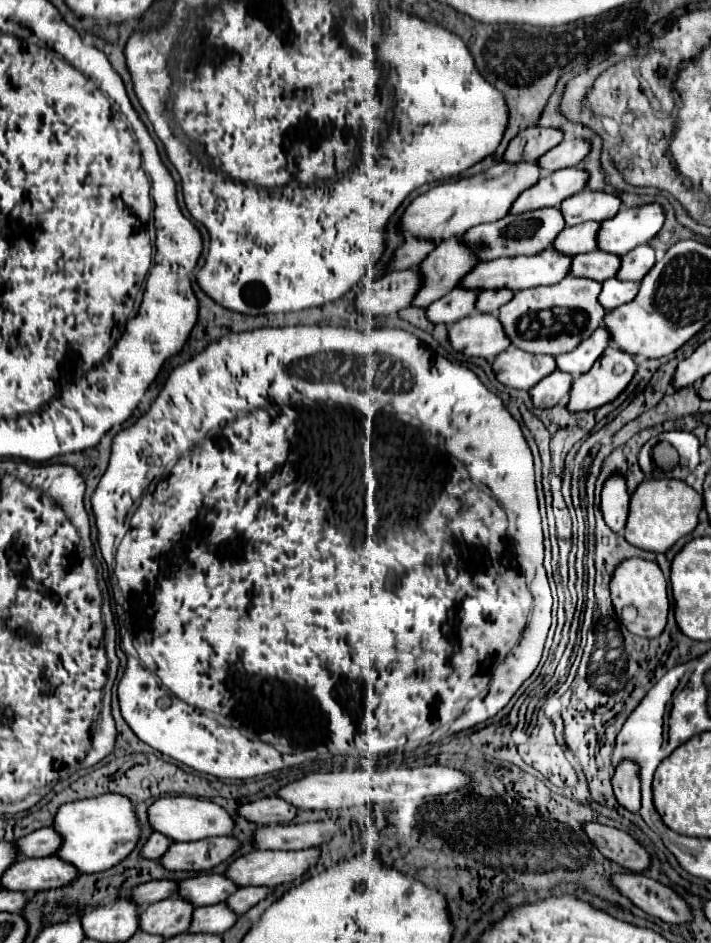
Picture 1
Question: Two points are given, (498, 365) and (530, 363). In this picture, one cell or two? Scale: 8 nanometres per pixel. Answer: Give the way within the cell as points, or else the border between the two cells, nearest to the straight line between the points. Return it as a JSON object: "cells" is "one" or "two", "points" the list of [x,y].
{"cells":"one","points":[[514,363]]}

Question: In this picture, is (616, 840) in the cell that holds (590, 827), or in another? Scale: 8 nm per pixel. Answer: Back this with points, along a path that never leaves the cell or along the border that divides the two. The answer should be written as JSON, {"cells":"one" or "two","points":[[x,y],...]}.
{"cells":"one","points":[[603,831]]}

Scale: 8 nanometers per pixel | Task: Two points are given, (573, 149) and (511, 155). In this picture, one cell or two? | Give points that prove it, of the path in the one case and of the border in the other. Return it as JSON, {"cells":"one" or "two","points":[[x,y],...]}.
{"cells":"two","points":[[536,163],[536,161],[543,154],[545,154],[545,152],[552,150],[555,146],[557,146],[557,144],[560,144],[564,139]]}

